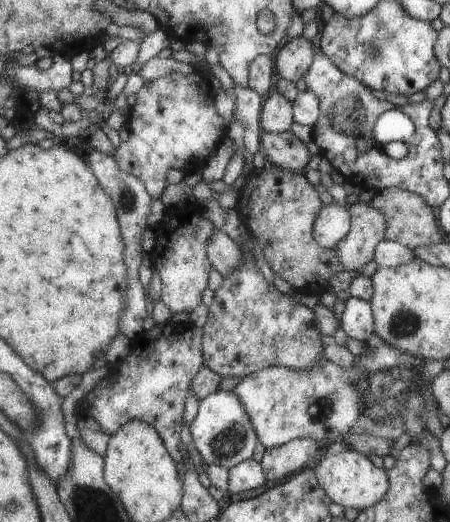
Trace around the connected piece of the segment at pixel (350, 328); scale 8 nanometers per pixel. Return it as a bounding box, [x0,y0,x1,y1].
[339,297,373,341]

